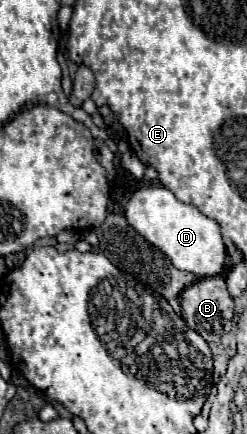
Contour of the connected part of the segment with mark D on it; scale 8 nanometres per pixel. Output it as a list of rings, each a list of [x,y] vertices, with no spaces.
[[[160,184],[142,186],[130,196],[124,216],[128,224],[150,244],[160,248],[178,270],[192,272],[200,278],[218,276],[222,272],[226,248],[220,236],[220,226],[212,218],[204,216],[194,204],[180,202],[168,188]]]

